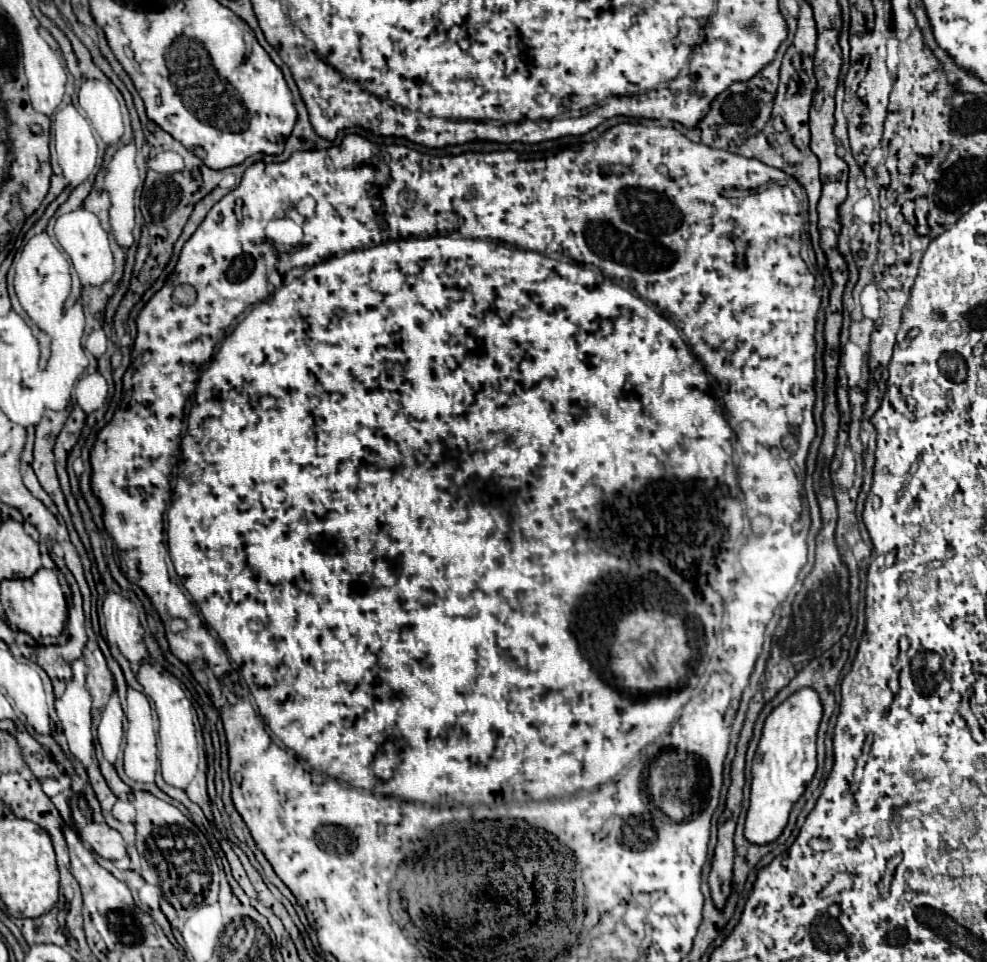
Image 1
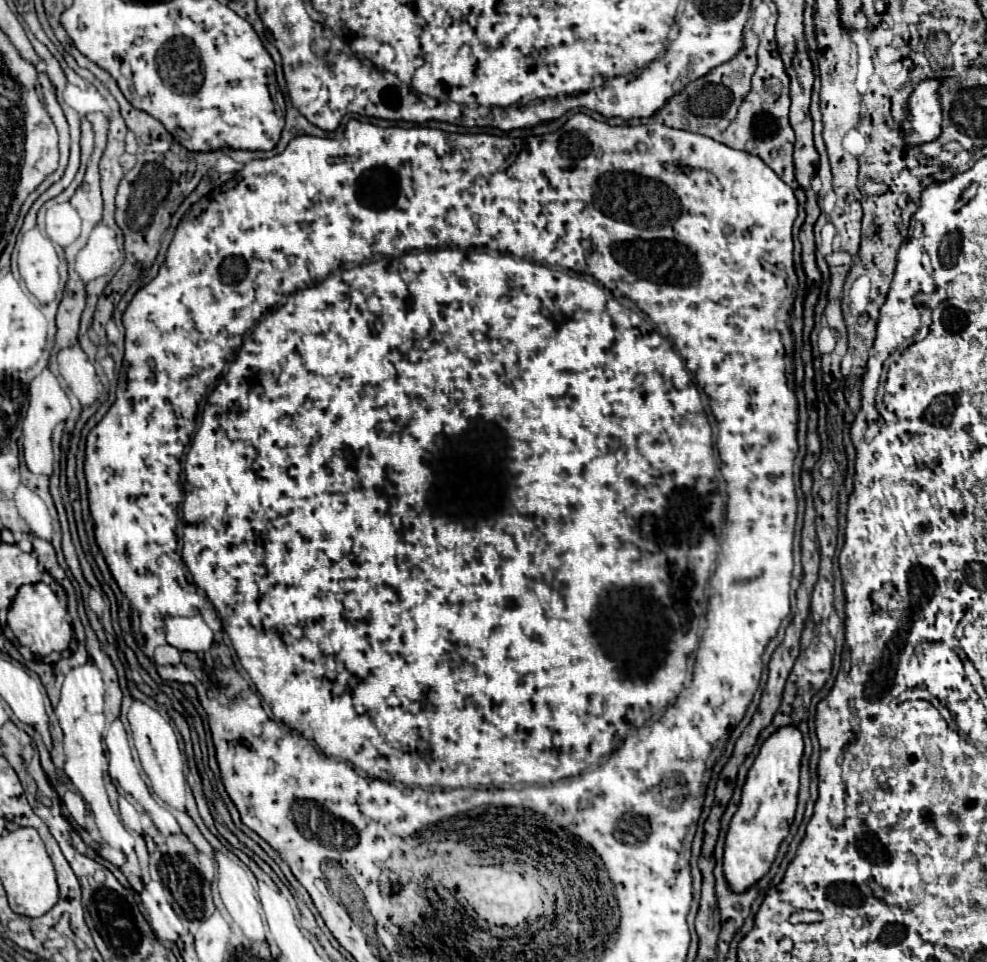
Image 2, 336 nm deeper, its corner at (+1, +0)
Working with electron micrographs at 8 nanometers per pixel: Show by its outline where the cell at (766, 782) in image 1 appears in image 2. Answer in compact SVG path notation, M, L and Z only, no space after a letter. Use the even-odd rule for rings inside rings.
M783 726L763 742L759 756L755 758L747 774L739 810L729 824L723 858L725 878L729 880L729 884L733 884L735 892L741 892L741 888L749 888L749 884L755 884L769 872L779 844L789 834L789 826L793 822L797 806L801 756L801 732L795 726Z

